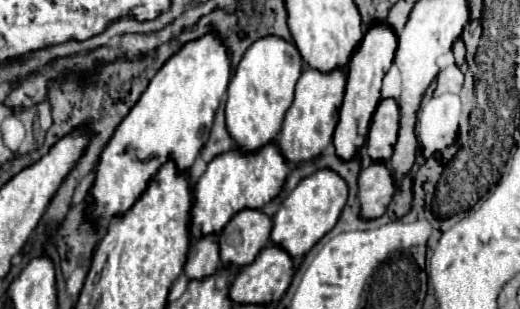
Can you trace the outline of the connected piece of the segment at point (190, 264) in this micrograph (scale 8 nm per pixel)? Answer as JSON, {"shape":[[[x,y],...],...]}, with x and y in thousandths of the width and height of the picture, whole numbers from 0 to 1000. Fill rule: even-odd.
{"shape":[[[402,761],[402,767],[379,773],[360,819],[360,851],[356,851],[360,903],[363,909],[394,903],[410,890],[421,864],[425,864],[425,845],[421,845],[417,767]]]}

